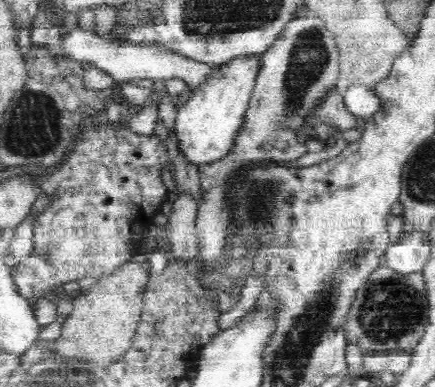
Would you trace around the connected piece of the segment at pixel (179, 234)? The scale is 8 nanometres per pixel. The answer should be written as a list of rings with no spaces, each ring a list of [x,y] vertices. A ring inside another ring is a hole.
[[[180,191],[172,206],[166,225],[170,240],[168,255],[176,260],[195,260],[199,253],[196,228],[198,202],[192,193]]]

